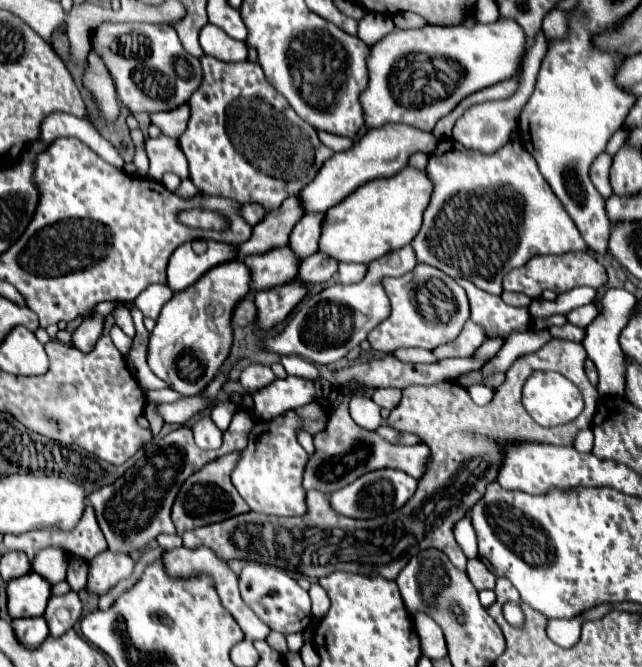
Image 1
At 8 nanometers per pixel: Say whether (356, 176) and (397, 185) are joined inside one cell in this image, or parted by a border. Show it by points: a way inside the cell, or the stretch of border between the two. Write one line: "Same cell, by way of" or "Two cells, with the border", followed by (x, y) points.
Two cells, with the border (342, 200), (351, 196), (352, 192), (355, 192), (360, 186), (372, 180), (388, 179), (395, 176), (407, 165)

